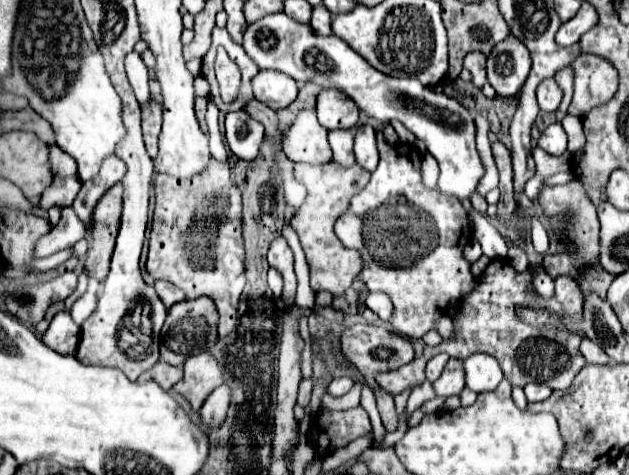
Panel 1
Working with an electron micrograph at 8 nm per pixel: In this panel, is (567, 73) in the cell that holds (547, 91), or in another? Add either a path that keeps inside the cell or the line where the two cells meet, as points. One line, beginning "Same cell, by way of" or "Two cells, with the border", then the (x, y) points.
Two cells, with the border (555, 78), (555, 81), (557, 82), (559, 89), (561, 89), (562, 91), (562, 99), (561, 104), (558, 108), (558, 113)

